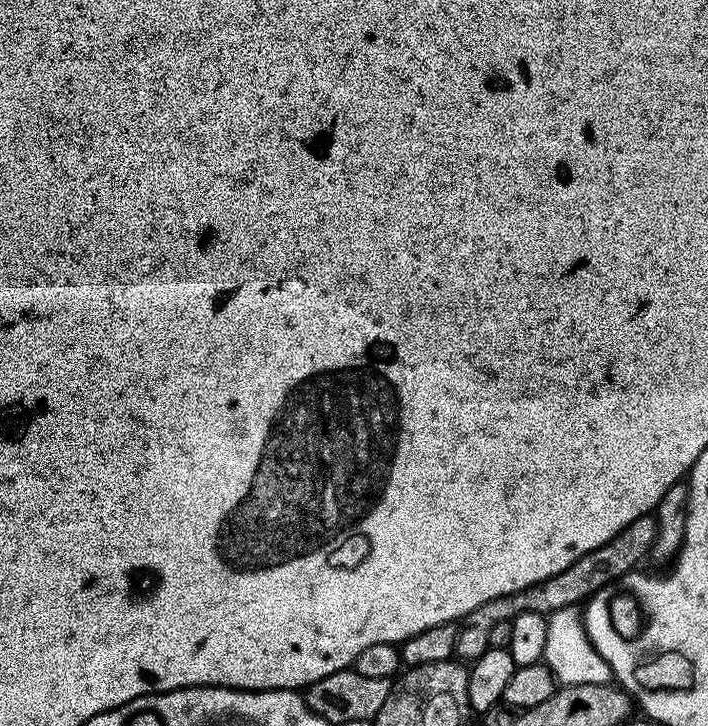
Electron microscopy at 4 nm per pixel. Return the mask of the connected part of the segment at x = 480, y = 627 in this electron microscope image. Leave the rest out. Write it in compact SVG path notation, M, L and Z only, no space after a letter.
M649 514L638 518L638 522L626 526L626 530L622 530L622 534L618 534L613 540L606 542L606 546L594 550L594 554L586 554L586 558L578 558L578 562L574 562L574 566L570 566L570 570L562 570L562 574L558 574L538 586L527 588L524 592L506 598L494 598L494 602L486 602L486 606L478 606L478 610L474 610L469 616L465 616L463 620L459 621L460 633L455 655L464 662L480 660L482 654L486 654L491 648L490 637L494 626L498 623L516 622L519 621L519 616L528 615L547 618L558 610L587 605L588 601L597 596L603 588L612 588L619 584L624 576L629 576L630 573L637 571L643 565L640 563L644 559L647 561L651 557L659 529L660 524L655 515Z

